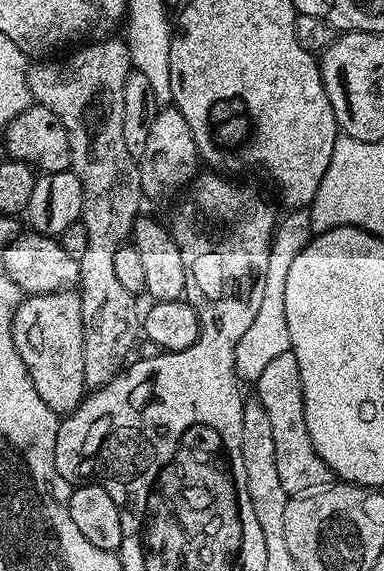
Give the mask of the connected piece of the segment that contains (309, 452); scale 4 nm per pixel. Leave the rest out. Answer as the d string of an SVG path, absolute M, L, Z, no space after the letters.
M291 351L275 357L254 383L255 396L270 415L270 431L274 431L274 451L278 463L278 479L286 487L289 497L302 497L317 489L326 489L333 484L331 467L314 451L310 443L310 431L306 431L306 411L302 395L302 375L298 371L298 359Z

